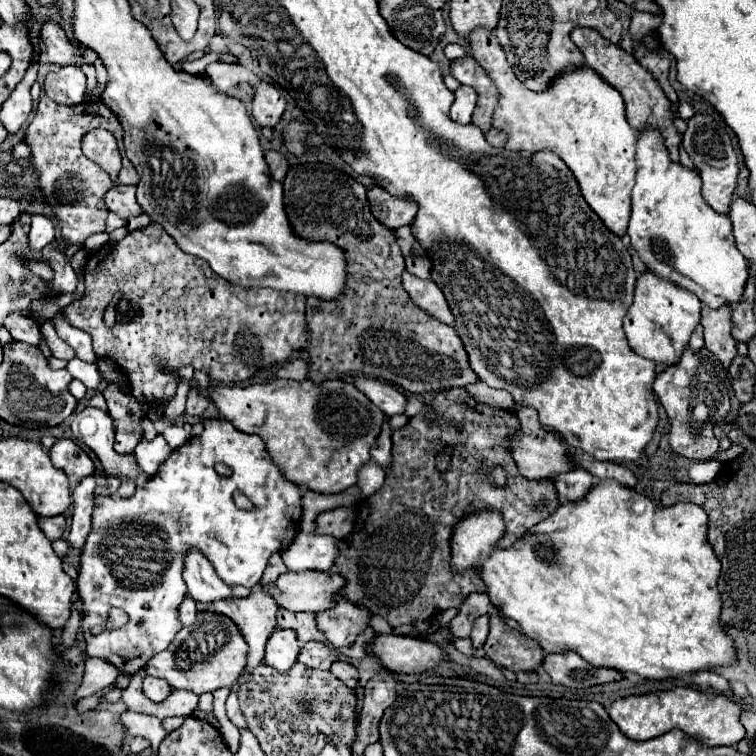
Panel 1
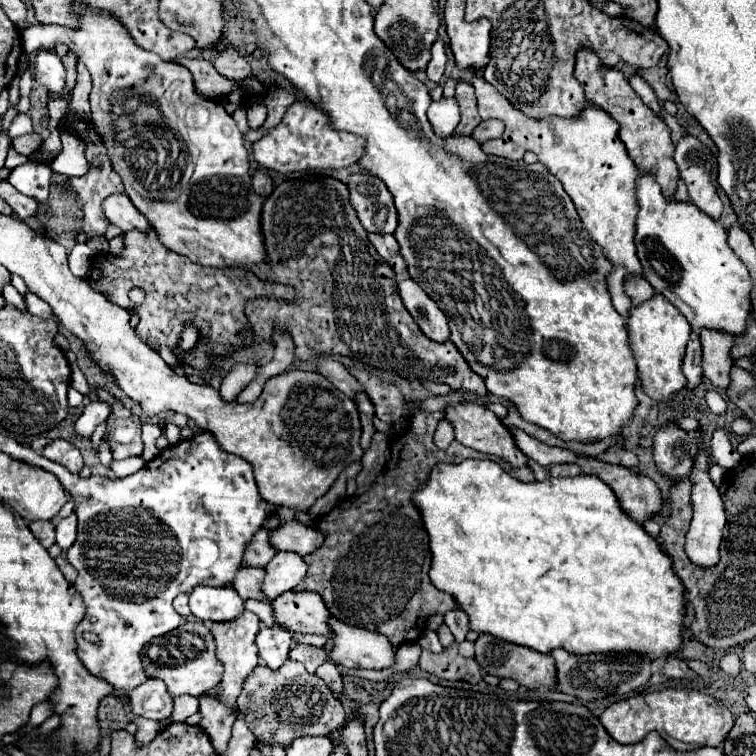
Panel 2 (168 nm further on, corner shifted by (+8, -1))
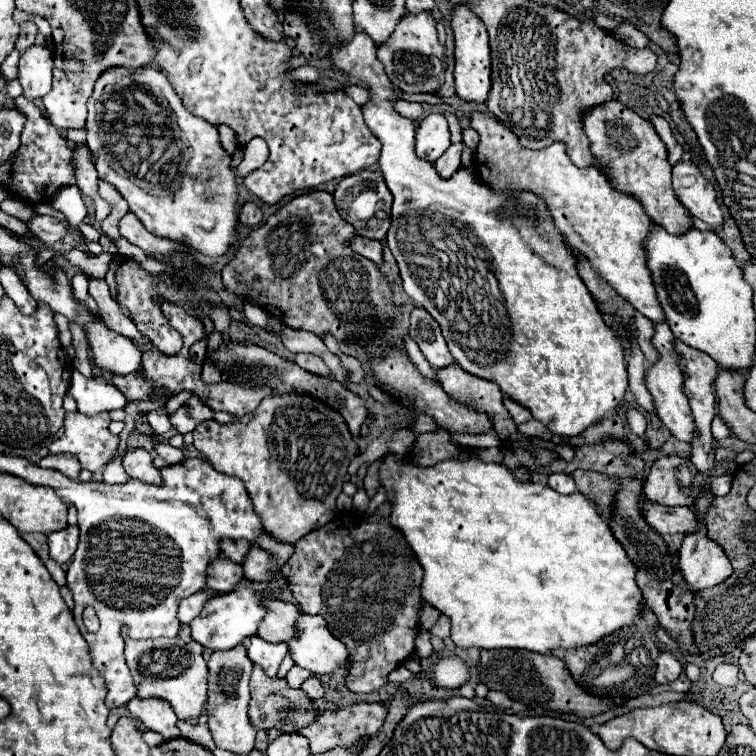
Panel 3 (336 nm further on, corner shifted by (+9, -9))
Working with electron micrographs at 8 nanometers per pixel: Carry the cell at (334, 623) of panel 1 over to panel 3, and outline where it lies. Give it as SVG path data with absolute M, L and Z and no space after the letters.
M268 602L268 614L258 624L258 636L266 642L288 642L288 636L296 636L296 620L300 618L300 608L292 602Z

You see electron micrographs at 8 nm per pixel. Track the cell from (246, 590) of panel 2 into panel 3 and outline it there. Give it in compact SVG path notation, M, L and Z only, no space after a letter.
M220 556L208 568L208 586L216 592L232 592L244 580L242 566Z

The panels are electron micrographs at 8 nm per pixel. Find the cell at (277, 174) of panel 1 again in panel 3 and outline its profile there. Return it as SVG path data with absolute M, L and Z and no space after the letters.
M246 202L240 210L240 222L248 226L256 226L262 222L262 208L256 202Z

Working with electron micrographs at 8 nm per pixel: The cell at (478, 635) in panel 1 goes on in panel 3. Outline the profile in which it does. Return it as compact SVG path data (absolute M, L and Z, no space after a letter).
M442 616L438 620L438 624L432 628L432 634L438 636L438 638L442 638L442 640L450 638L450 620L448 620L448 616Z

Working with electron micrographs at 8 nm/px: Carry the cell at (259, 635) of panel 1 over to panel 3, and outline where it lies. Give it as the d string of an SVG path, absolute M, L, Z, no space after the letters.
M238 644L236 648L228 652L214 652L208 660L208 726L212 732L212 738L218 748L232 750L236 754L248 754L254 748L254 736L256 730L250 726L248 720L248 702L250 702L250 674L252 674L252 660L246 656L246 646Z

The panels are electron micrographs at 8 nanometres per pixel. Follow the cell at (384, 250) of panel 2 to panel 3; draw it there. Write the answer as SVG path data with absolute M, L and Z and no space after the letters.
M356 236L352 240L352 248L362 254L364 258L372 260L374 264L382 264L384 262L384 256L382 256L382 244L378 240L370 240L370 238L362 238L362 236Z

